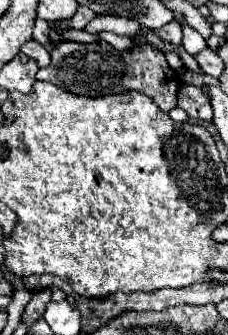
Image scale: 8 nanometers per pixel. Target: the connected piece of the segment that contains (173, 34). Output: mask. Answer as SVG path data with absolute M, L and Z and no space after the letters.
M171 22L171 24L155 30L155 34L157 34L161 40L169 42L169 44L181 44L181 26L179 26L177 22Z

